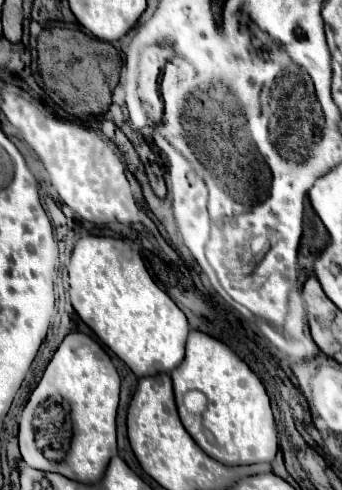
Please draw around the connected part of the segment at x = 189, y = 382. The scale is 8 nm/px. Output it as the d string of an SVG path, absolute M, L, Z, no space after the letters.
M189 331L185 359L179 367L175 367L175 371L171 371L171 379L179 417L189 435L209 457L225 465L269 463L275 459L279 451L279 437L265 387L247 363L225 343L201 331Z

